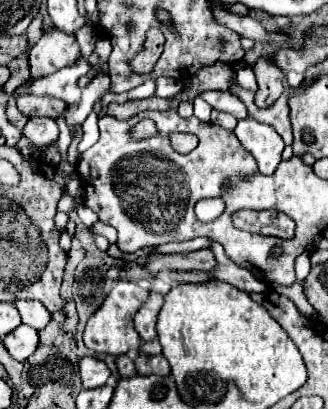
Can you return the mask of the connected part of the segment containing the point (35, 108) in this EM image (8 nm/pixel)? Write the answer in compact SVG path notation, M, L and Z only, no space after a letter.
M20 95L18 97L18 109L26 117L34 115L46 115L46 117L62 117L68 109L64 101L56 101L54 97L32 97L32 95Z

